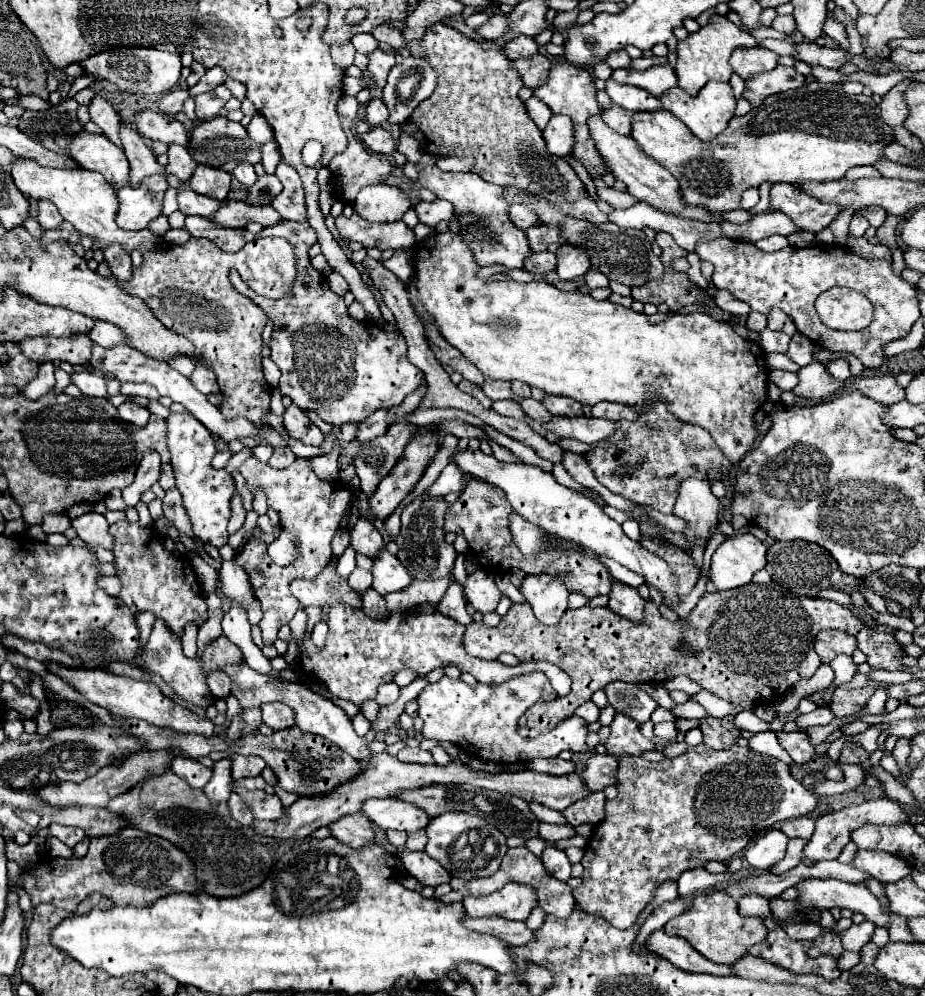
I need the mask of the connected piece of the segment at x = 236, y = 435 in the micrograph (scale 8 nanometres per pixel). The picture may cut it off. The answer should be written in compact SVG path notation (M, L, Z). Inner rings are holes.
M94 344L94 356L92 356L90 364L96 366L96 368L100 368L102 372L112 374L114 378L118 378L118 380L122 380L122 382L146 382L146 384L152 384L154 388L158 388L158 392L160 392L162 396L168 396L168 398L172 398L174 402L184 404L184 408L186 408L196 420L200 420L212 434L224 438L226 442L230 442L230 440L242 440L242 438L248 436L248 438L256 438L260 444L262 444L262 442L268 442L272 448L278 448L278 446L290 448L290 444L288 444L290 440L288 440L284 434L280 434L274 426L268 426L268 424L254 424L254 422L250 422L250 420L246 420L246 418L226 418L226 416L222 414L220 406L210 404L208 398L206 398L206 394L202 394L200 390L196 390L196 386L192 384L190 378L182 376L180 372L176 372L174 368L170 368L166 362L160 362L160 360L150 358L150 356L144 356L144 354L138 352L136 348L118 346L118 348L106 350L106 348Z

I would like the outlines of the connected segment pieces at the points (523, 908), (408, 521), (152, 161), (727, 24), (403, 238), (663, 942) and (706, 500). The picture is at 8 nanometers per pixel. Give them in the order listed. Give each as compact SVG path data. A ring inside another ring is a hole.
M506 884L504 888L486 896L466 896L464 908L468 916L500 916L506 920L526 920L536 906L534 890L520 884Z
M420 494L412 500L412 504L402 510L402 530L396 540L398 544L398 560L410 570L414 578L438 578L446 576L456 560L456 550L452 544L444 540L444 514L448 510L448 502L444 496L426 496Z
M122 126L122 148L126 152L126 158L128 158L130 170L132 170L130 186L138 188L146 176L154 176L154 174L166 176L166 168L156 162L156 156L146 146L144 138L128 126Z
M714 14L710 18L708 26L702 26L698 32L694 32L686 40L678 42L678 50L676 50L676 54L678 54L678 64L676 64L678 86L694 96L694 94L700 92L700 88L708 80L728 82L730 76L734 74L734 70L732 70L728 60L730 60L732 52L736 48L740 48L740 46L758 46L758 40L750 32L746 32L744 28L736 26L734 22L730 22L726 16Z
M358 214L352 216L338 216L336 218L336 226L338 232L344 240L356 240L366 248L380 248L380 250L388 250L388 248L410 248L414 246L414 232L412 228L408 228L404 222L366 222L364 218L360 218Z
M654 930L646 938L646 950L652 954L658 954L660 958L668 960L676 968L684 972L704 972L704 974L714 974L714 976L728 976L732 974L728 966L714 964L706 960L702 954L698 954L686 940L678 936L668 936L664 930Z
M686 478L680 482L676 492L674 514L684 518L692 528L700 526L698 536L710 538L710 528L718 522L720 502L712 494L710 484L698 478Z

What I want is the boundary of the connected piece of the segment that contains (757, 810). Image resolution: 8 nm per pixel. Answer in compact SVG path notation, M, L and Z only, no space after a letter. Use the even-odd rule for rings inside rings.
M700 744L700 746L694 746L694 748L688 748L682 756L678 758L666 758L662 762L648 762L644 758L618 758L618 770L616 770L616 788L618 788L618 796L614 800L606 800L606 818L594 826L594 836L588 840L586 844L586 854L582 858L582 866L584 866L584 874L582 874L582 880L584 884L580 888L574 888L574 898L576 902L594 912L594 914L600 914L604 916L612 926L616 928L630 928L638 914L646 908L646 904L654 898L654 892L658 886L662 886L664 882L668 880L678 880L682 872L686 870L692 870L692 868L698 868L698 866L704 866L704 862L708 860L716 860L716 862L726 862L728 858L732 858L734 854L738 854L740 850L744 850L744 846L754 840L760 832L764 832L766 828L770 828L772 824L776 822L784 822L784 820L790 820L790 818L800 818L800 816L808 816L814 812L816 808L816 798L814 798L814 792L808 790L802 782L794 780L790 776L790 770L788 770L788 764L776 760L776 758L770 758L770 756L764 756L764 754L758 754L754 752L752 748L740 748L740 746L732 746L732 748L726 748L726 750L712 750L708 748L706 744Z

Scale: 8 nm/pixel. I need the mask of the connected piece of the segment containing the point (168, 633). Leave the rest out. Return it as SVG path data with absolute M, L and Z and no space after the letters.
M156 620L154 626L152 626L152 634L148 638L148 642L142 646L140 650L140 664L152 672L152 674L158 674L182 700L194 704L194 706L202 706L206 708L208 702L206 702L206 696L208 696L208 686L206 682L202 680L202 672L200 672L200 664L198 660L194 658L186 658L184 652L182 652L182 642L180 642L180 636L174 634L164 620Z

